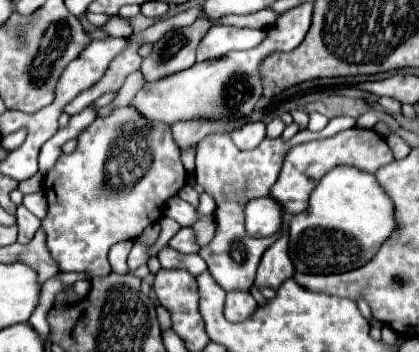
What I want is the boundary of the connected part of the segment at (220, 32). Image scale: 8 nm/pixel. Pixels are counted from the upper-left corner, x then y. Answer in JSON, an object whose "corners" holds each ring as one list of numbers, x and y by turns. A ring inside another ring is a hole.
{"corners":[[213,25,197,47,197,61,207,61,215,57,223,57,229,51,253,49,265,39,263,29,241,29,241,27,225,27]]}

